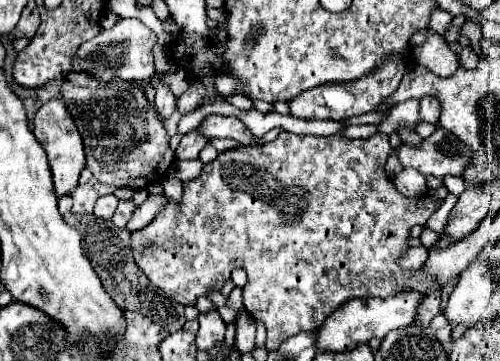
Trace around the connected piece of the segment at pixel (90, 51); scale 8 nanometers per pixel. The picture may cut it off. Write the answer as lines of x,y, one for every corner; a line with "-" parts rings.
125,18
125,20
119,20
111,30
101,30
101,34
85,42
77,52
75,66
89,66
87,68
89,74
105,80
113,76
119,76
123,80
149,78
155,72
155,66
153,66
155,44
157,44
157,34
151,28
147,28
137,18

